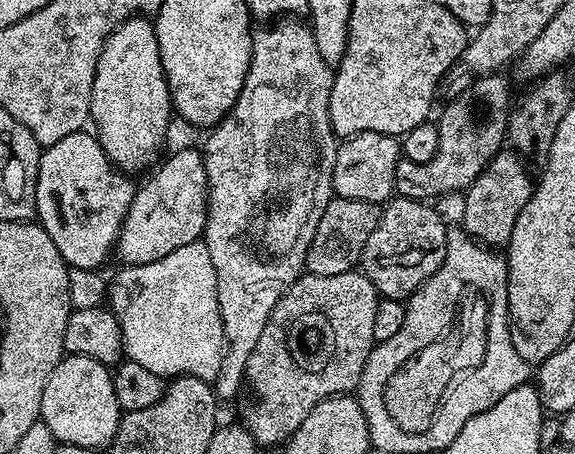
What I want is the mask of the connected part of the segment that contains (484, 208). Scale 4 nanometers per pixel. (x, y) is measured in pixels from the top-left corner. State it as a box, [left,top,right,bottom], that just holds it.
[462,148,534,248]

